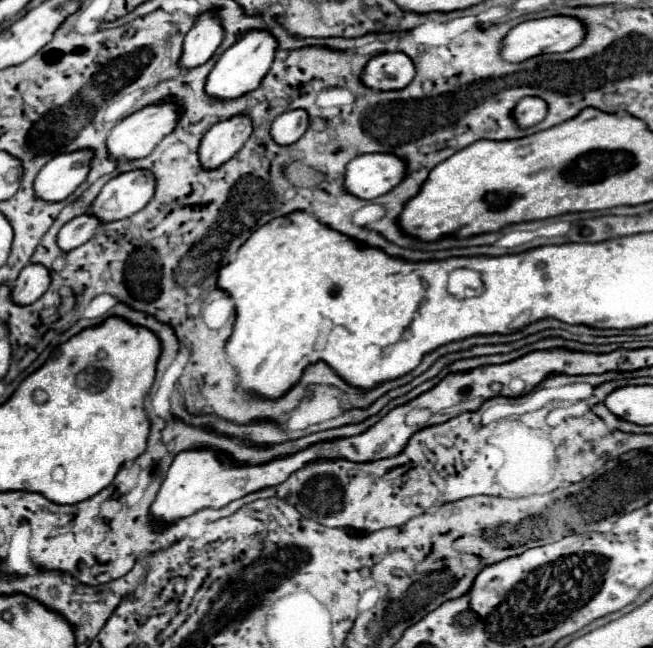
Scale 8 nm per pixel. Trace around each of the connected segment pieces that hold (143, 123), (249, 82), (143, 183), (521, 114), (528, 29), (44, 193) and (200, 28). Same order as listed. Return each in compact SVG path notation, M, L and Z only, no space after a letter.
M163 102L163 104L155 104L155 106L147 106L123 120L119 120L115 124L115 128L111 130L109 138L107 138L107 154L109 160L117 162L117 160L139 160L151 154L151 150L167 136L173 132L173 128L177 126L177 120L181 116L181 108L175 102Z
M251 30L247 32L235 46L225 50L213 70L207 76L205 82L205 94L215 100L235 100L239 96L245 96L247 92L253 92L259 88L263 76L269 72L277 52L275 38L265 30Z
M133 170L109 180L87 214L99 222L115 222L139 212L155 192L155 178L147 170Z
M535 96L519 100L519 104L513 110L513 118L519 124L519 128L523 128L523 130L539 124L545 118L545 114L547 114L547 104Z
M551 16L551 18L541 18L541 20L527 20L517 24L515 28L509 30L509 34L501 42L499 58L505 62L519 64L523 60L529 60L533 56L541 54L555 54L555 52L567 52L581 44L585 38L585 26L577 18L569 16Z
M89 150L55 156L39 170L33 184L35 196L47 202L65 200L87 178L89 160L91 160Z
M213 10L201 14L195 26L185 36L179 68L197 68L205 64L215 54L221 42L223 42L223 28L217 14Z

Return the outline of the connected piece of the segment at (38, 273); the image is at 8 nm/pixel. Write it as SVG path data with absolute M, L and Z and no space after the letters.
M27 264L11 288L11 300L19 306L29 306L39 300L49 288L49 270L41 264Z

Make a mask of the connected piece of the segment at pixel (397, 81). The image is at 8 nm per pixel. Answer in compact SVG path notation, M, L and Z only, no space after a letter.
M385 52L373 56L363 74L361 82L371 90L401 90L415 76L413 62L403 52Z

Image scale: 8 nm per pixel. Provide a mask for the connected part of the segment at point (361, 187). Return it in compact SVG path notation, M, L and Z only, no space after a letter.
M361 154L343 172L343 188L361 200L375 200L405 176L405 162L393 154Z

